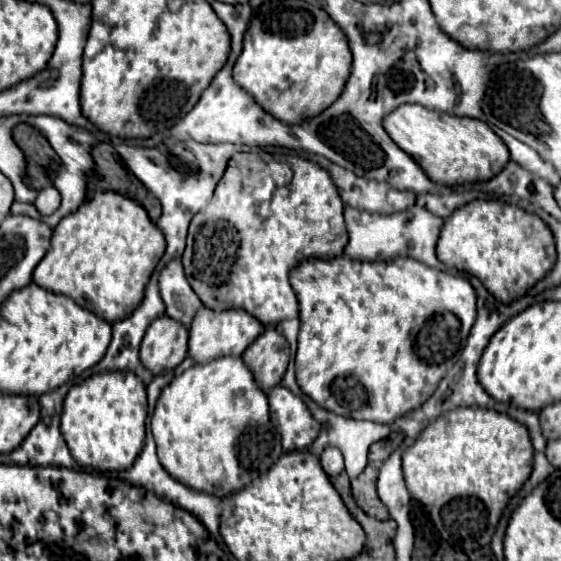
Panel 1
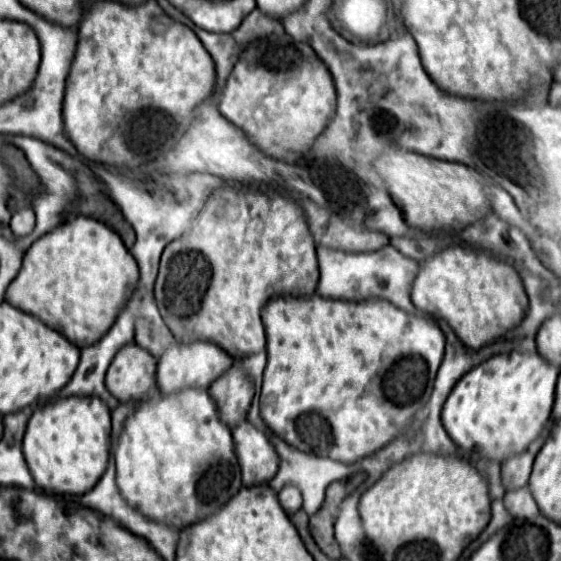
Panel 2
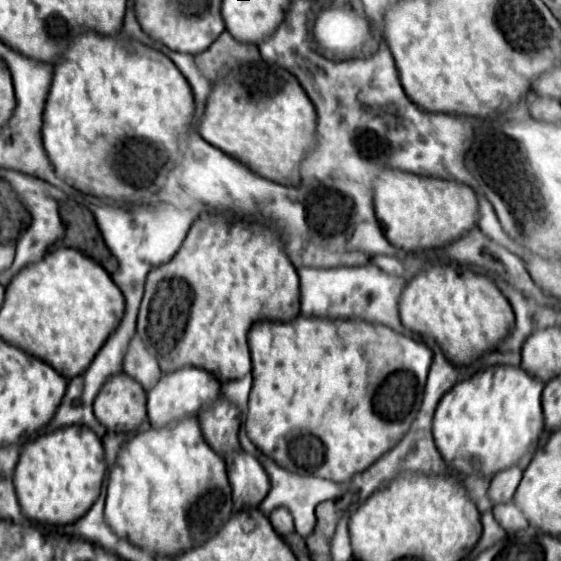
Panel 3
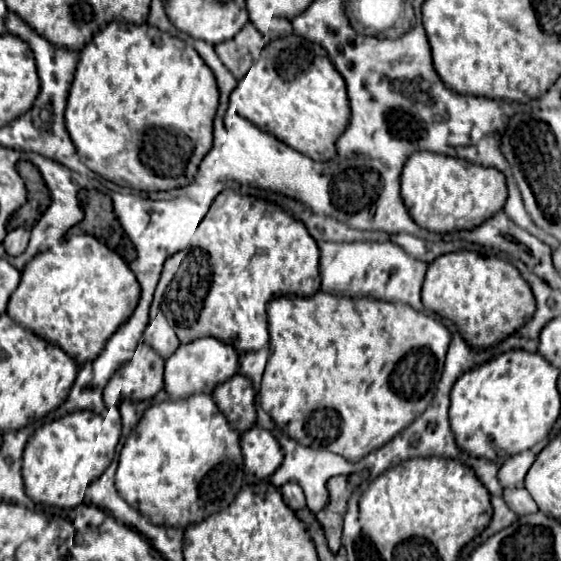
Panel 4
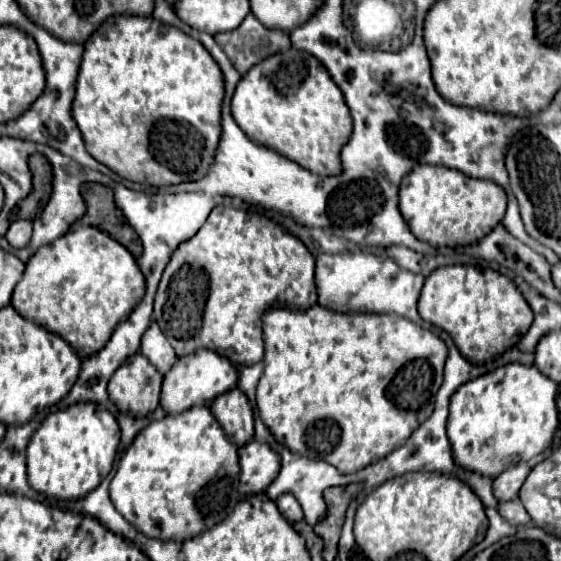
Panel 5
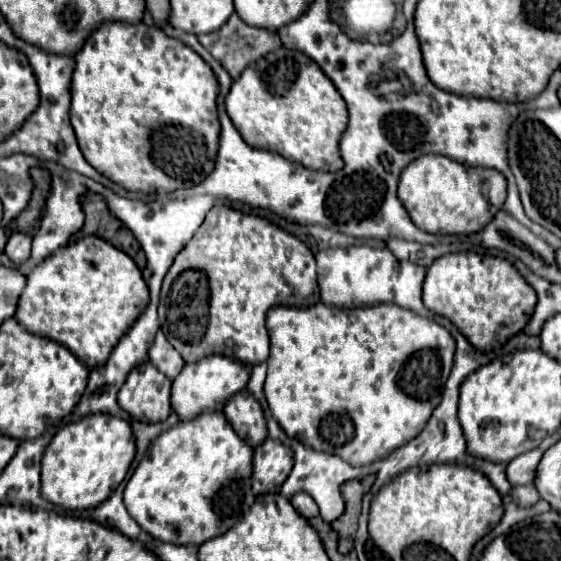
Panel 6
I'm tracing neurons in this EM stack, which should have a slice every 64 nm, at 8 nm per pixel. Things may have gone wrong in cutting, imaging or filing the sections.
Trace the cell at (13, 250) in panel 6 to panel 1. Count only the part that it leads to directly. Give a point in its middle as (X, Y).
(48, 200)

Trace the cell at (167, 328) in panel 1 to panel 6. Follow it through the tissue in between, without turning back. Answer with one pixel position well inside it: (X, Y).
(145, 395)

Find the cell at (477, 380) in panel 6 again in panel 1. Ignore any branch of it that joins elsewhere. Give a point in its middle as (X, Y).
(534, 360)

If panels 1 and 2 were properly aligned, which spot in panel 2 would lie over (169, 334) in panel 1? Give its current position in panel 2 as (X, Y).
(136, 360)

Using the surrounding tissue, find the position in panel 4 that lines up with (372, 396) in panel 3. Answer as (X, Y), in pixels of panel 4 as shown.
(389, 372)

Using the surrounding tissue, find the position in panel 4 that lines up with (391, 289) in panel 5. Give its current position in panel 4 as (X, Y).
(395, 279)

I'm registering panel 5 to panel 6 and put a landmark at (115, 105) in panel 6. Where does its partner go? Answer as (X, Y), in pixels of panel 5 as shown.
(124, 100)

